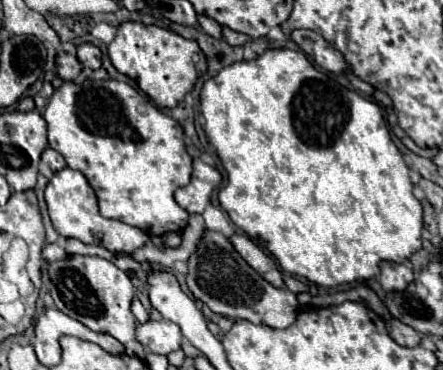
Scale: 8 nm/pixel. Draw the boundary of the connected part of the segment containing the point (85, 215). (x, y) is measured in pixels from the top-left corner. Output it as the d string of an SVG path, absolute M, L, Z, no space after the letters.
M65 167L51 177L45 189L45 201L55 231L67 239L79 239L85 245L99 245L109 251L125 251L125 253L131 253L149 241L149 235L145 231L117 219L101 217L97 207L97 197L91 185L83 177L83 173L75 169Z

